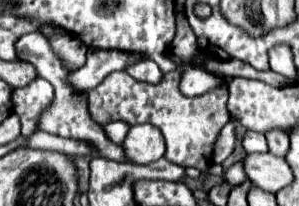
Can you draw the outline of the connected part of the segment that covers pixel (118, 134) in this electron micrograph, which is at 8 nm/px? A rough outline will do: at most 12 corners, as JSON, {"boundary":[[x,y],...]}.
{"boundary":[[112,121],[104,125],[104,133],[112,143],[122,143],[128,123]]}

